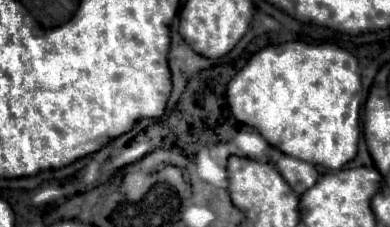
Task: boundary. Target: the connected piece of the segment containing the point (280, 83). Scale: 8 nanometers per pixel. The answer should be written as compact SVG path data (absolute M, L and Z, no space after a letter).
M286 42L268 46L251 56L228 84L228 104L238 122L256 128L268 144L280 148L284 154L338 170L357 154L362 104L360 88L358 60L348 50L332 44L312 46L304 42Z

